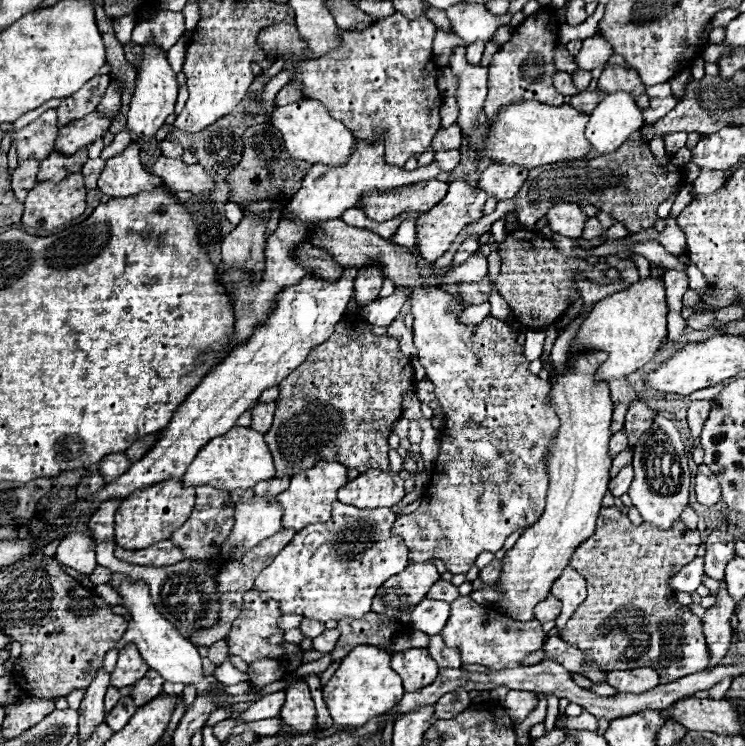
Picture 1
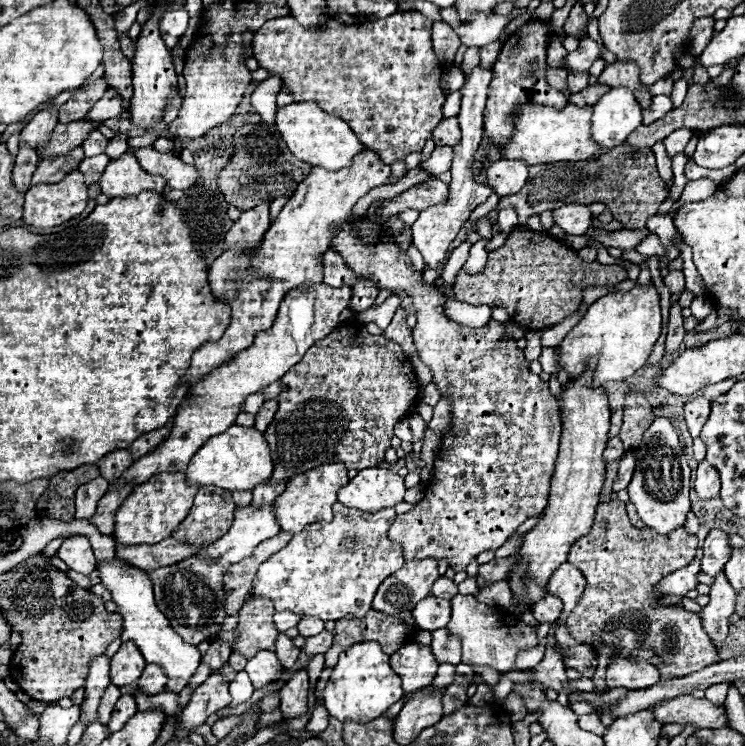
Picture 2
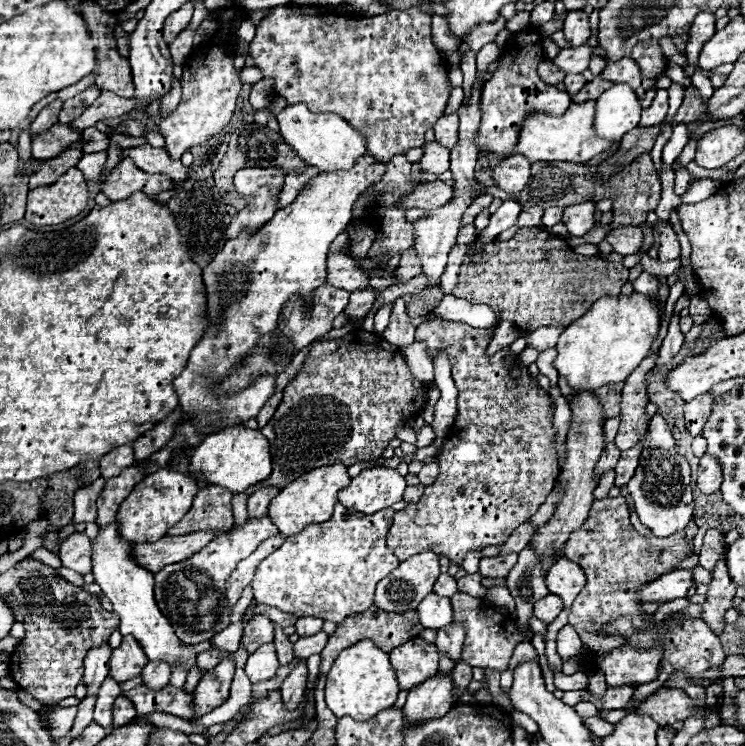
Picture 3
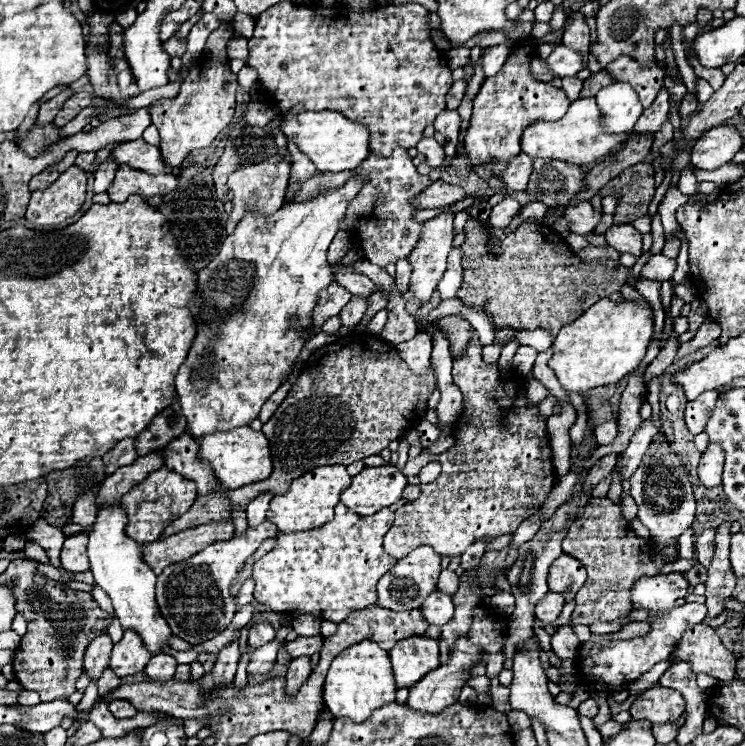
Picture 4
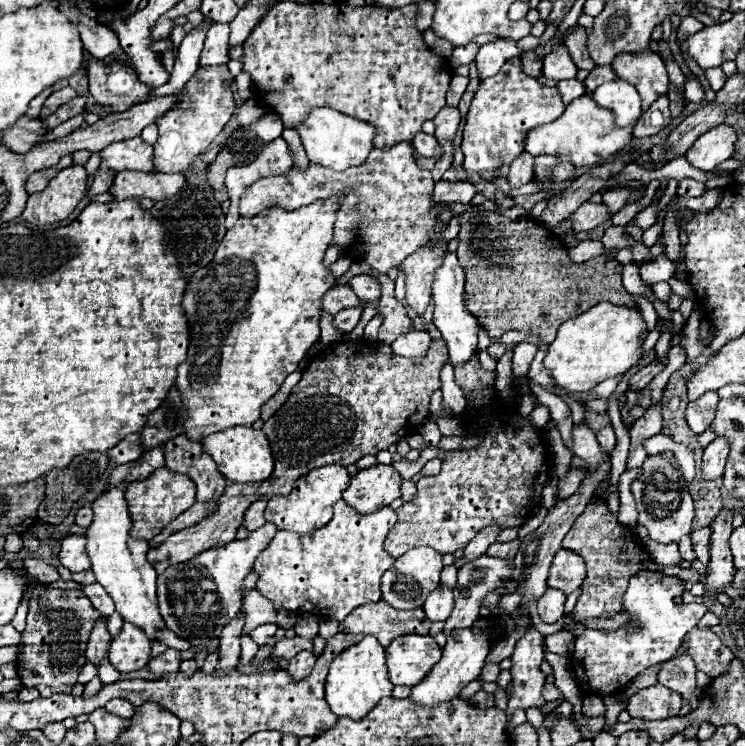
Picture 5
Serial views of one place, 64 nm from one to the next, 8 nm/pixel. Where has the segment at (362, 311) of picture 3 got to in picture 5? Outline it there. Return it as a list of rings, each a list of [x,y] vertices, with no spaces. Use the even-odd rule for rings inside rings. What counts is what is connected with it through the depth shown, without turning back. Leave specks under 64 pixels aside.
[[[356,306],[356,308],[344,308],[342,312],[338,312],[336,316],[334,316],[334,324],[336,324],[336,328],[340,330],[340,332],[350,332],[352,328],[356,328],[356,324],[358,324],[358,320],[360,320],[360,314],[362,314],[362,308],[360,306]]]

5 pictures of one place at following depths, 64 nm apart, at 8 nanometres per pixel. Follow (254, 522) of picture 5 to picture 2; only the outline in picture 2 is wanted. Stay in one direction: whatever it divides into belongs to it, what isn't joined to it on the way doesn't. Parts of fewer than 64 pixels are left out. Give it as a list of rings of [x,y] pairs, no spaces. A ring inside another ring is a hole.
[[[262,482],[258,484],[252,494],[254,494],[254,500],[252,504],[254,506],[262,506],[262,504],[272,504],[276,500],[276,496],[280,496],[284,492],[288,482],[278,482],[278,484],[270,484],[270,482]]]

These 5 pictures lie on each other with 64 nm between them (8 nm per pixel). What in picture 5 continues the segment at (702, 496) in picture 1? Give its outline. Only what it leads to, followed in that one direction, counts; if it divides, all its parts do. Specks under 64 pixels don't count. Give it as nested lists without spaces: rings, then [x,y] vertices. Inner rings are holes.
[[[716,438],[712,440],[706,448],[704,448],[704,456],[702,456],[702,478],[704,480],[716,480],[722,476],[724,472],[724,464],[726,464],[726,456],[728,456],[728,442],[724,438]]]

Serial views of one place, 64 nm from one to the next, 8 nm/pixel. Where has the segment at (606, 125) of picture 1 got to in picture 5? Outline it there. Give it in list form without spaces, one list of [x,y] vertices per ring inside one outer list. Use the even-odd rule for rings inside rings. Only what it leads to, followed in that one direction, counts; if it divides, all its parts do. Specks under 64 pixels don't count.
[[[612,80],[598,86],[598,90],[592,92],[592,98],[596,100],[598,106],[614,114],[616,128],[632,126],[642,114],[638,92],[634,90],[632,84],[624,80]]]

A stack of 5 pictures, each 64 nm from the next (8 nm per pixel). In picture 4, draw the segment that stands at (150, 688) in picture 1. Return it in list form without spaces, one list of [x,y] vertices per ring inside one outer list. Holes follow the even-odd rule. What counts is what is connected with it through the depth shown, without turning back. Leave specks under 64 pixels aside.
[[[158,654],[146,664],[144,674],[152,682],[166,682],[174,676],[174,670],[176,670],[176,660],[170,654]]]

